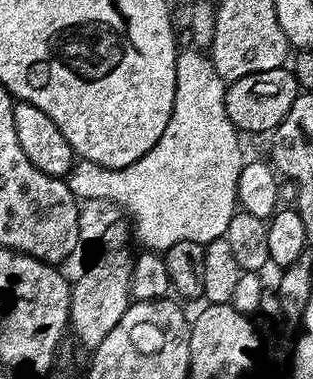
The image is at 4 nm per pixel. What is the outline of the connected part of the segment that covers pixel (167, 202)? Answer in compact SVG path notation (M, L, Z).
M194 46L183 47L176 58L176 98L172 106L172 118L168 118L168 126L164 126L164 134L160 134L160 142L156 142L156 146L152 146L152 150L148 150L148 154L144 154L144 158L132 162L132 166L124 166L123 168L101 168L96 162L79 159L74 167L70 169L68 177L70 189L72 189L79 201L82 202L96 200L99 202L109 202L111 205L119 204L130 215L128 220L132 225L132 232L136 237L137 243L139 240L142 243L141 247L146 250L153 250L162 254L165 253L166 249L176 246L176 242L200 242L201 244L208 245L214 239L225 237L228 230L228 222L232 222L236 211L238 202L236 182L240 178L240 170L244 163L242 144L238 141L240 132L228 118L228 110L226 109L227 87L227 81L222 80L220 74L216 74L216 66L210 61L210 57L205 51L199 50Z

